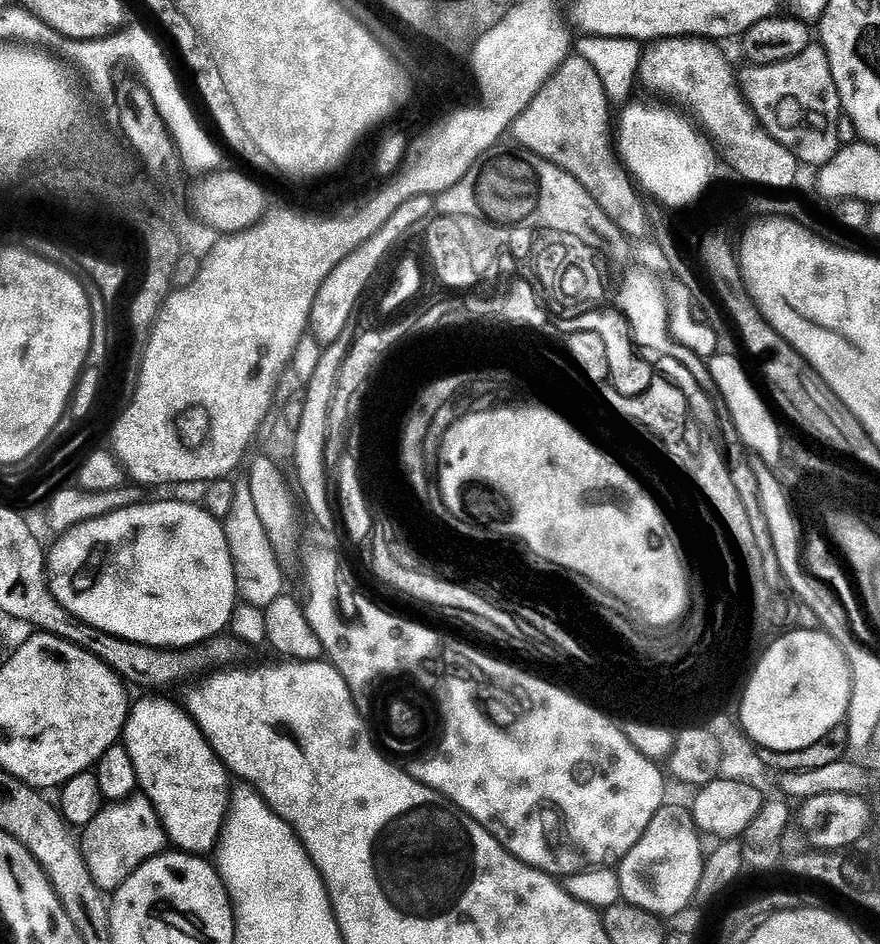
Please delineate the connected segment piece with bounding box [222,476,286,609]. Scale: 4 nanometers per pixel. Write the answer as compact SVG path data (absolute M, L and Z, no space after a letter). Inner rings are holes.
M241 476L233 481L234 494L230 510L222 520L232 565L235 568L236 589L239 597L247 604L265 609L285 591L284 573L280 569L272 544L262 526L258 510L255 509L254 496L250 491L248 477Z

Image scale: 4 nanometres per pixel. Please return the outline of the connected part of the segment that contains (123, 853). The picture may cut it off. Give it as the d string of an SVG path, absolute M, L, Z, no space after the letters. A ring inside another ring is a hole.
M133 794L123 800L105 803L98 818L82 829L78 843L98 887L115 890L122 886L126 878L130 878L130 874L134 874L134 870L165 851L166 837L162 822L148 797Z

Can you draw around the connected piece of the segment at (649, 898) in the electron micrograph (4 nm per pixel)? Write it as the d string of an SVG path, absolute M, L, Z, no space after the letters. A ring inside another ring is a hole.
M669 803L656 811L650 826L618 865L623 903L659 918L671 918L693 903L706 859L700 849L702 833L687 807Z

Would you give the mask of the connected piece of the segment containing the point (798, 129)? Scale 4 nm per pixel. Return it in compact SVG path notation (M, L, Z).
M810 46L789 60L777 64L753 64L738 76L740 93L760 124L782 146L789 148L801 165L830 163L842 147L840 91L830 70L830 58L823 46Z

